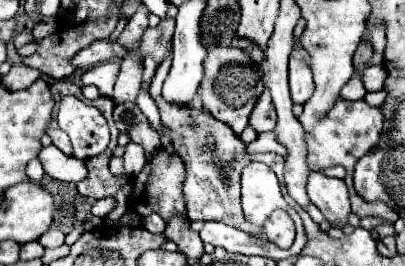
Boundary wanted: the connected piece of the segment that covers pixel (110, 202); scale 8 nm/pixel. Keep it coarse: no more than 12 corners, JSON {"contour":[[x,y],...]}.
{"contour":[[114,197],[98,199],[92,215],[106,217],[116,207]]}

